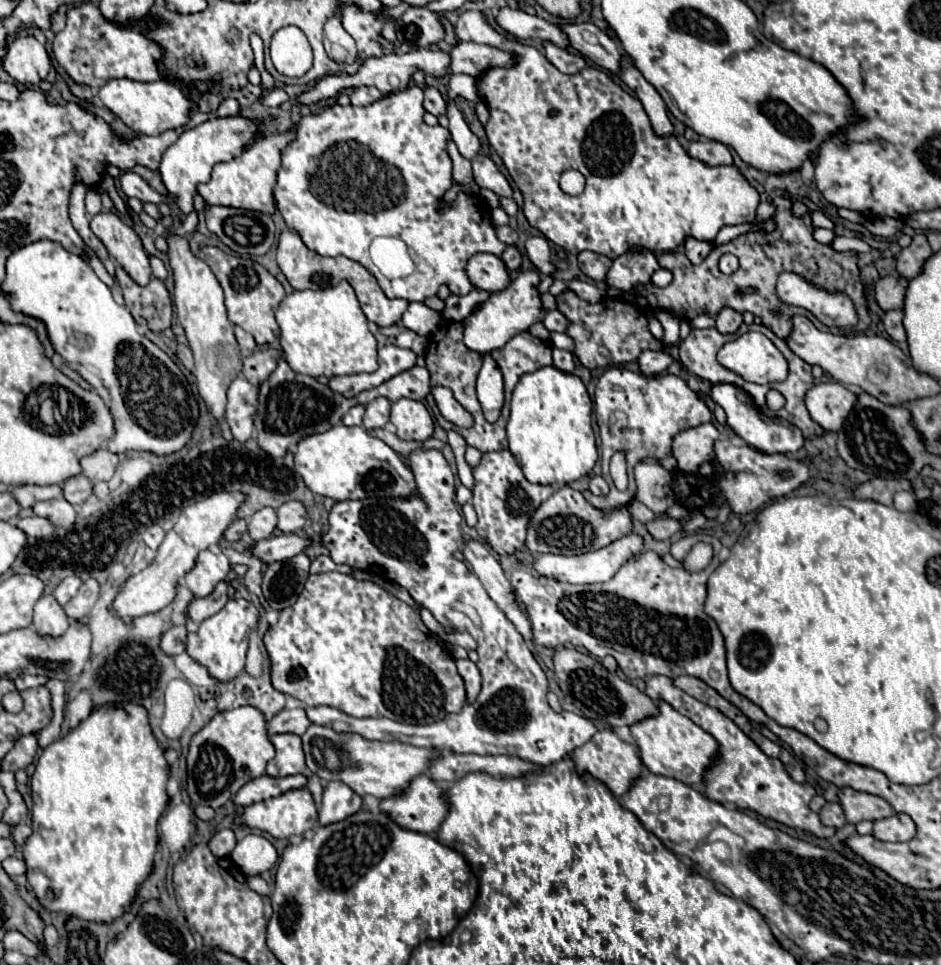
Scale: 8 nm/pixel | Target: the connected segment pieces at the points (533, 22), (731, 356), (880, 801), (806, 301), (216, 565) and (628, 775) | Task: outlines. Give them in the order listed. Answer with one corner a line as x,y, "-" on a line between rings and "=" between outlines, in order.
500,8
496,22
504,32
508,32
514,38
540,38
540,40
548,40
556,46
568,48
568,38
556,24
546,22
540,16
530,16
524,10
=
746,332
726,342
718,352
720,364
738,372
744,380
772,384
788,376
788,364
780,350
760,332
=
840,788
838,792
840,804
846,814
846,822
858,824
862,820
880,820
894,814
894,808
880,796
858,792
854,788
=
792,272
778,276
776,294
784,304
796,304
810,310
828,328
850,328
858,322
856,310
848,296
820,292
820,288
812,288
812,284
800,280
800,276
=
204,550
200,552
192,572
184,576
186,588
194,596
200,596
200,598
210,596
216,584
222,582
228,576
228,572
230,572
230,562
224,554
212,554
210,550
=
598,730
586,744
574,748
570,752
570,758
574,760
576,772
582,774
590,774
594,780
600,780
602,784
606,784
606,788
618,798
622,796
634,778
640,776
640,756
638,756
638,748
634,744
628,744
624,740
620,740
612,730

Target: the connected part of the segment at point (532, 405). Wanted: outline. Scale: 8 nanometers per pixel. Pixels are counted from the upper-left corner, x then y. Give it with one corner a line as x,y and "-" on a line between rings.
554,366
538,368
536,372
520,376
512,402
510,402
510,418
506,424
510,452
516,456
524,476
534,484
570,484
582,476
586,476
596,460
596,438
592,430
592,400
586,392
584,382
576,374
562,372

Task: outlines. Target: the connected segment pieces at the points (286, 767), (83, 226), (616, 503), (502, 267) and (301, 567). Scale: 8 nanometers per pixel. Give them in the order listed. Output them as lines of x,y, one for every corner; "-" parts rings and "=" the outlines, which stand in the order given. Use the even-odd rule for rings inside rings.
272,734
270,736
276,756
268,764
266,772
270,776
290,776
290,774
308,774
304,752
302,752
302,740
296,734
=
76,182
76,184
72,186
72,192
70,192
70,208
68,208
70,220
72,220
74,228
76,228
76,232
80,234
80,238
84,240
84,244
90,246
90,248
100,256
100,260
104,262
108,274
114,276
114,260
108,256
104,244
94,236
94,232
92,232
90,226
88,226
90,220
88,220
86,208
84,208
84,196
86,196
86,192
88,192
88,186
82,184
82,182
=
620,366
608,368
598,384
594,394
594,414
600,428
600,462
602,462
602,476
610,486
606,496
584,496
594,508
608,514
610,510
628,506
636,494
634,482
634,466
644,458
666,458
672,454
672,440
680,430
700,426
702,422
710,422
712,414
702,402
702,398
688,388
688,384
680,376
662,374
662,376
644,376
-
616,450
626,450
628,460
628,490
616,490
610,474
608,462
=
474,254
466,266
468,278
476,288
488,292
500,292
510,284
510,272
500,256
=
306,554
268,566
262,580
262,592
274,610
284,610
296,602
298,594
304,590
308,568
310,560

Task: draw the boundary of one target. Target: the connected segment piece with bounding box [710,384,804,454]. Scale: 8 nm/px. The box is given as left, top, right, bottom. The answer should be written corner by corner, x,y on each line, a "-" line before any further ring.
714,384
714,386
710,388
710,398
712,398
718,406
724,408
726,418
728,418
728,426
730,426
740,438
744,438
748,444
752,444
756,450
762,450
762,452
768,452
768,454
774,454
774,452
786,454
786,452
796,452
796,450
800,450
800,448
804,446
804,436
802,436
802,432
800,432
796,426
792,426
792,424
788,424
788,422
778,422
778,420
772,420
772,418
764,416
764,414
752,404
750,396
748,396
742,388
734,386
734,384

